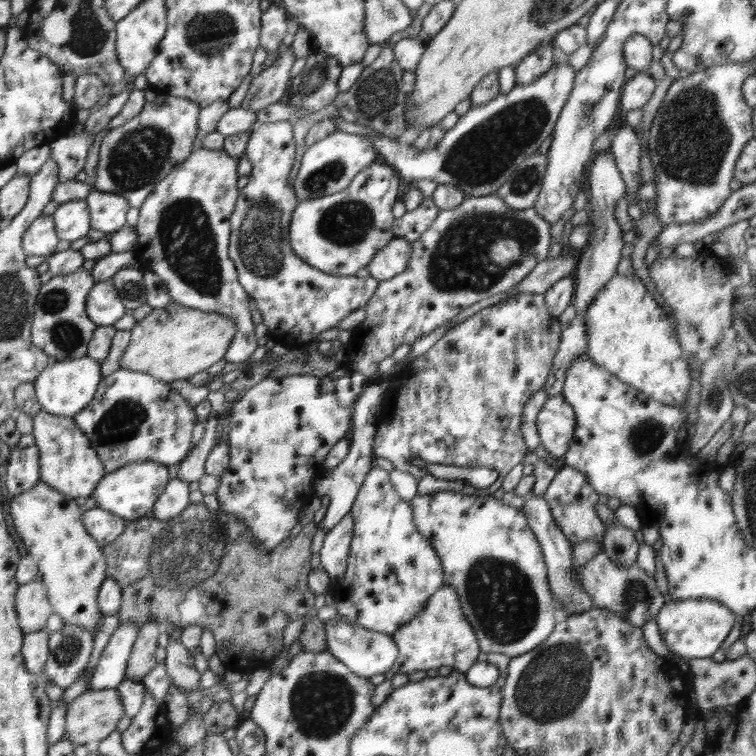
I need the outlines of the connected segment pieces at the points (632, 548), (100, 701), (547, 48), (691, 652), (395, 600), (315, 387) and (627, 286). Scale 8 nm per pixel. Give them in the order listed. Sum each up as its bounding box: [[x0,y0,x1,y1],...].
[[603,518,639,567],[65,689,125,744],[515,42,556,86],[655,599,738,659],[330,469,444,635],[214,374,353,550],[585,275,694,406]]

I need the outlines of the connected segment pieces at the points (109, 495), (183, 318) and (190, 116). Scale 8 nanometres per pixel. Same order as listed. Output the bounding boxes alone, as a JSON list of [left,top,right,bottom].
[[94,461,175,522],[120,301,237,383],[89,96,199,207]]

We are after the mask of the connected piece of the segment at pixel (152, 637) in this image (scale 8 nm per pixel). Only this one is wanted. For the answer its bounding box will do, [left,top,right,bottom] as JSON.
[126,619,162,681]

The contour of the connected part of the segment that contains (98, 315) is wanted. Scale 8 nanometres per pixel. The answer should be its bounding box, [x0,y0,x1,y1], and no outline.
[86,279,124,327]

